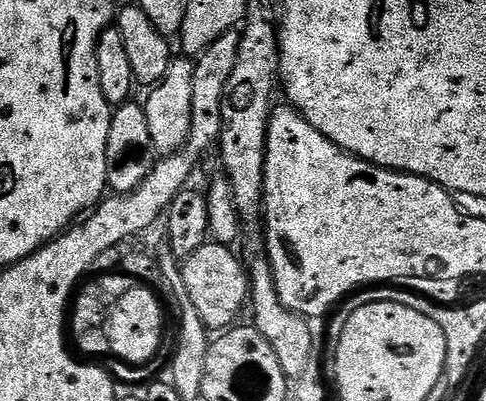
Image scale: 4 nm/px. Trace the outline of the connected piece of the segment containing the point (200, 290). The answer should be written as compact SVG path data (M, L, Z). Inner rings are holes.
M208 241L197 253L182 260L181 270L189 298L197 309L201 321L208 332L222 333L240 322L239 314L244 314L249 303L249 280L244 260L234 255L230 246Z

